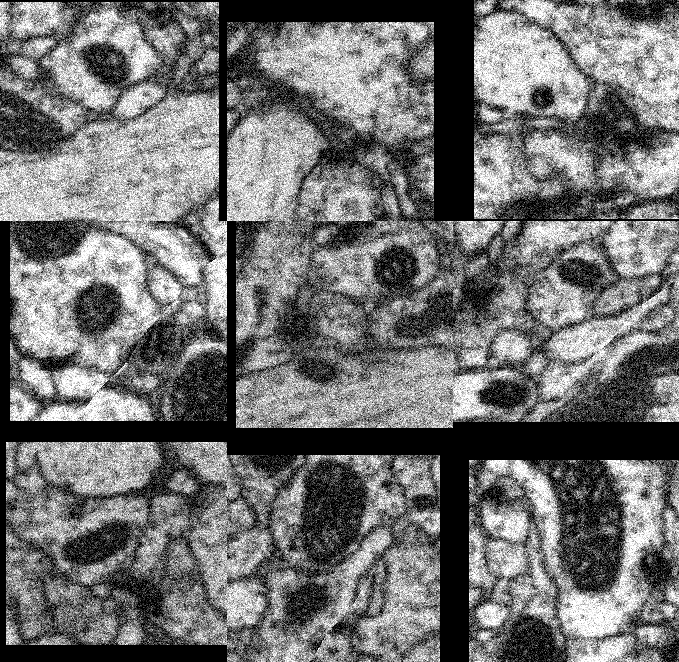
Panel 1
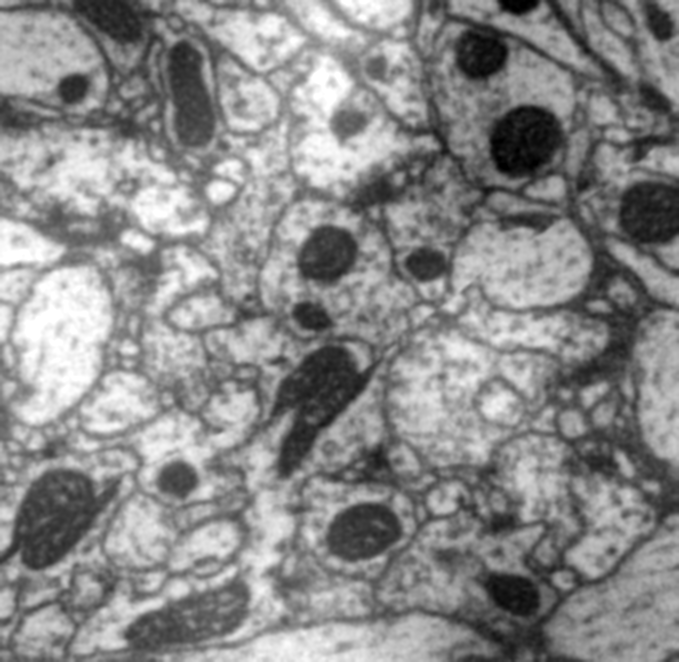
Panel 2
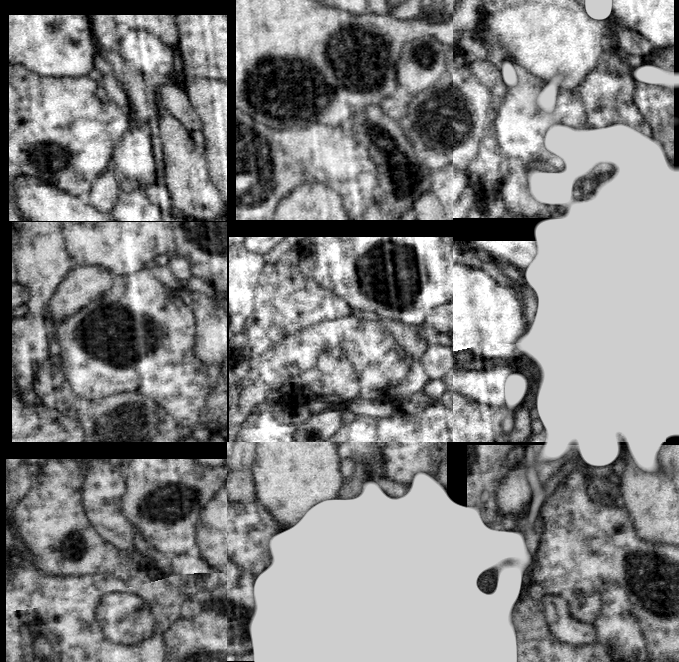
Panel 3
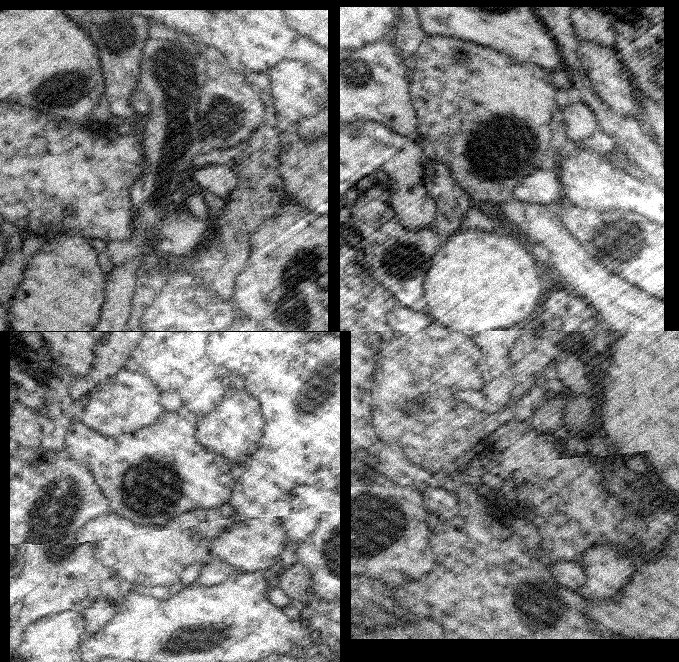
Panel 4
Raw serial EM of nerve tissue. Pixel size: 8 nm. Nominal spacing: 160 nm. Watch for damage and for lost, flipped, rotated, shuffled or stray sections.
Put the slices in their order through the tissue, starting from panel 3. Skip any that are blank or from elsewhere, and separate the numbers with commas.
3, 4, 2, 1

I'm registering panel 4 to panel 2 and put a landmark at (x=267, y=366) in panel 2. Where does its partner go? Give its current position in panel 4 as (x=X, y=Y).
(x=275, y=360)

